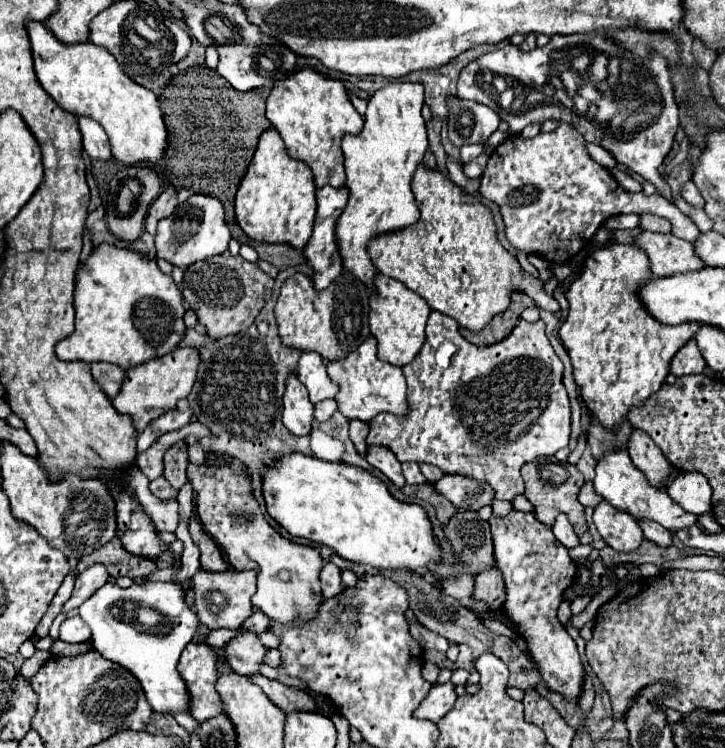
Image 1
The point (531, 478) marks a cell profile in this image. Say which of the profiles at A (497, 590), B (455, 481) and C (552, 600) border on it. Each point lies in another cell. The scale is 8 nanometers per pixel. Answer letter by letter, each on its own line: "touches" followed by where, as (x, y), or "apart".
A: apart
B: apart
C: touches (539, 520)

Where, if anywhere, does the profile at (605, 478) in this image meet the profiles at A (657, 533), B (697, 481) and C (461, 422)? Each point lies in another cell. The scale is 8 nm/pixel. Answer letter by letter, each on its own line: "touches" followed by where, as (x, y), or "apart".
A: touches (658, 523)
B: touches (679, 504)
C: apart

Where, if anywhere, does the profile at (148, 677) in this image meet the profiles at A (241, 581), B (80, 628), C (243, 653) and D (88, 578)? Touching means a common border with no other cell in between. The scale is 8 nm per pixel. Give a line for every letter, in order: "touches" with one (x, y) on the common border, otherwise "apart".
A: touches (195, 612)
B: touches (85, 623)
C: apart
D: touches (90, 595)

